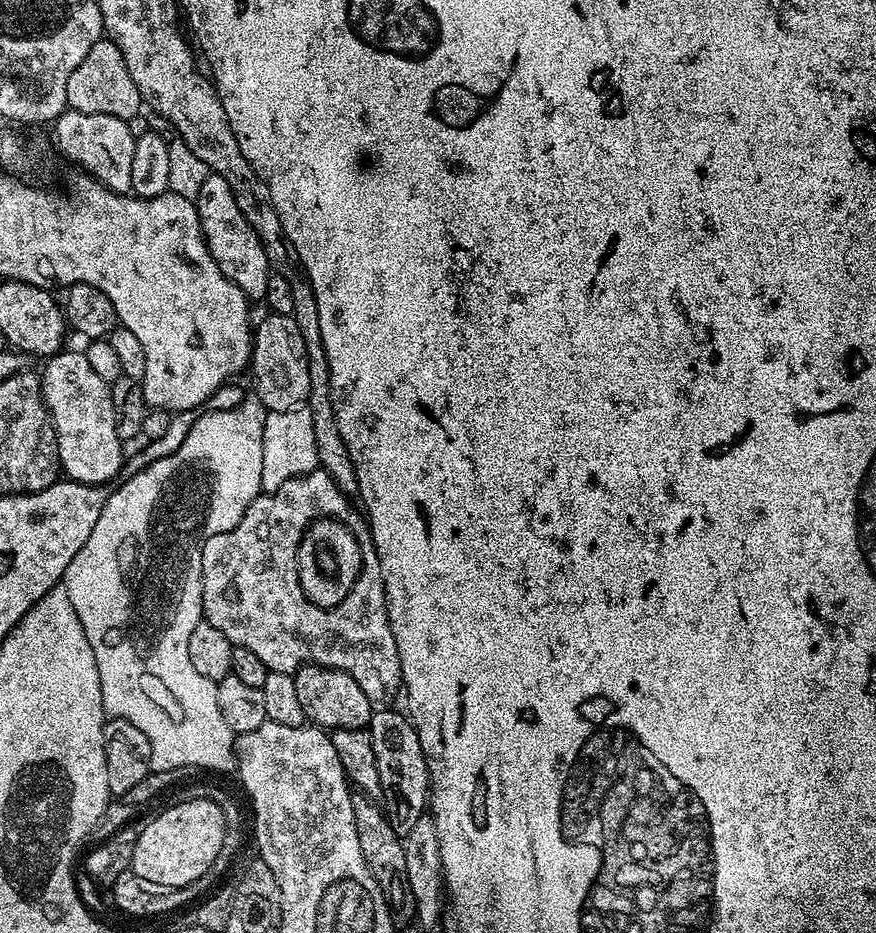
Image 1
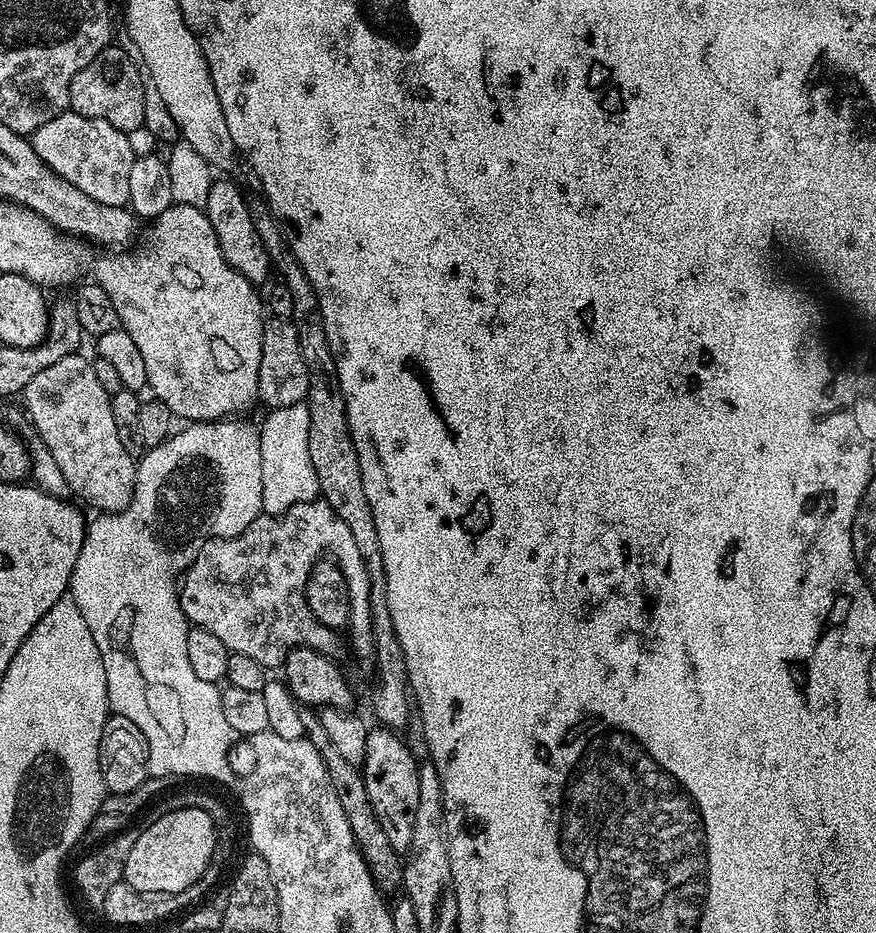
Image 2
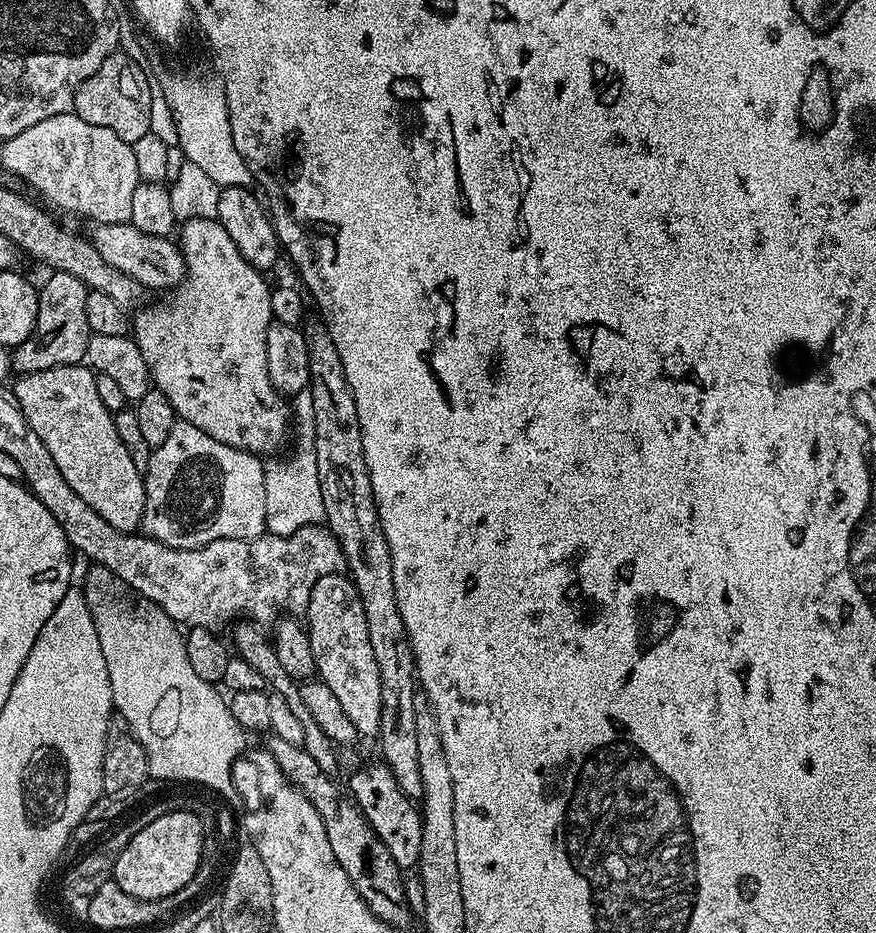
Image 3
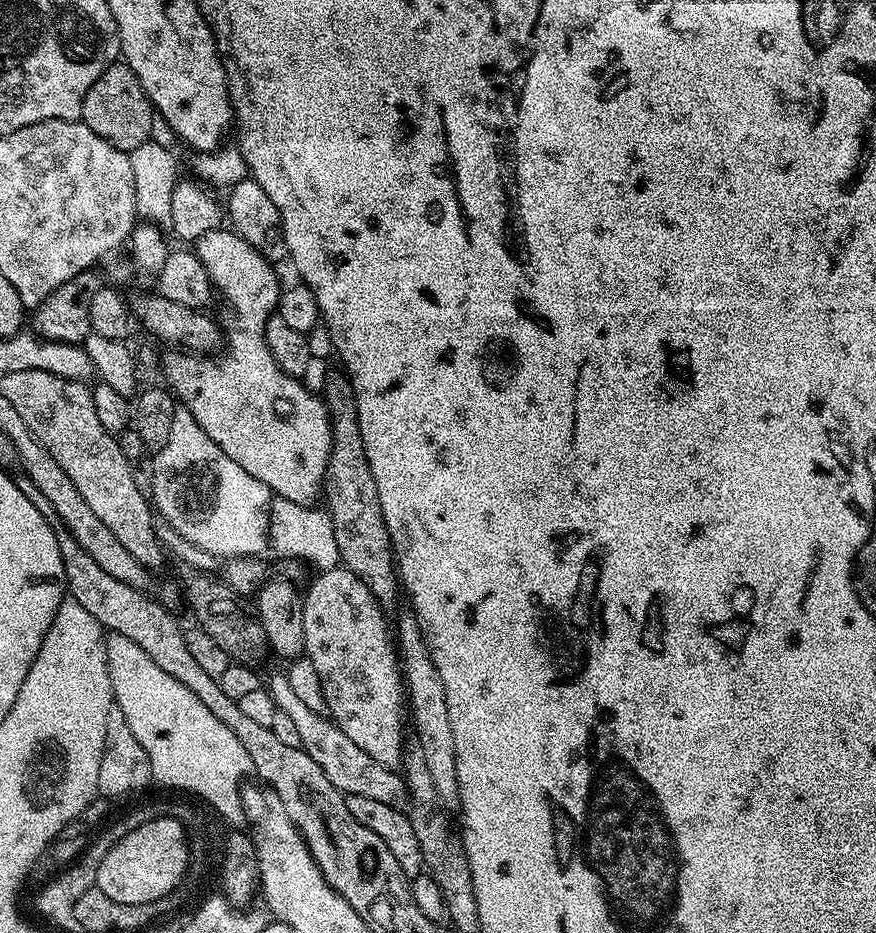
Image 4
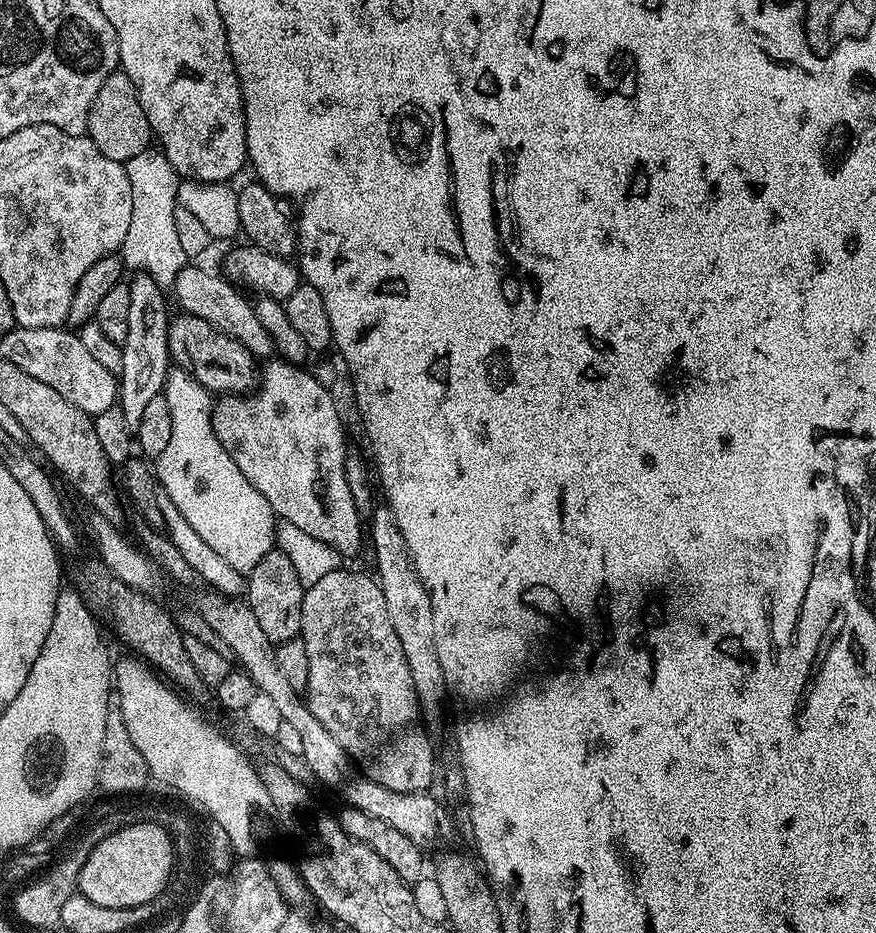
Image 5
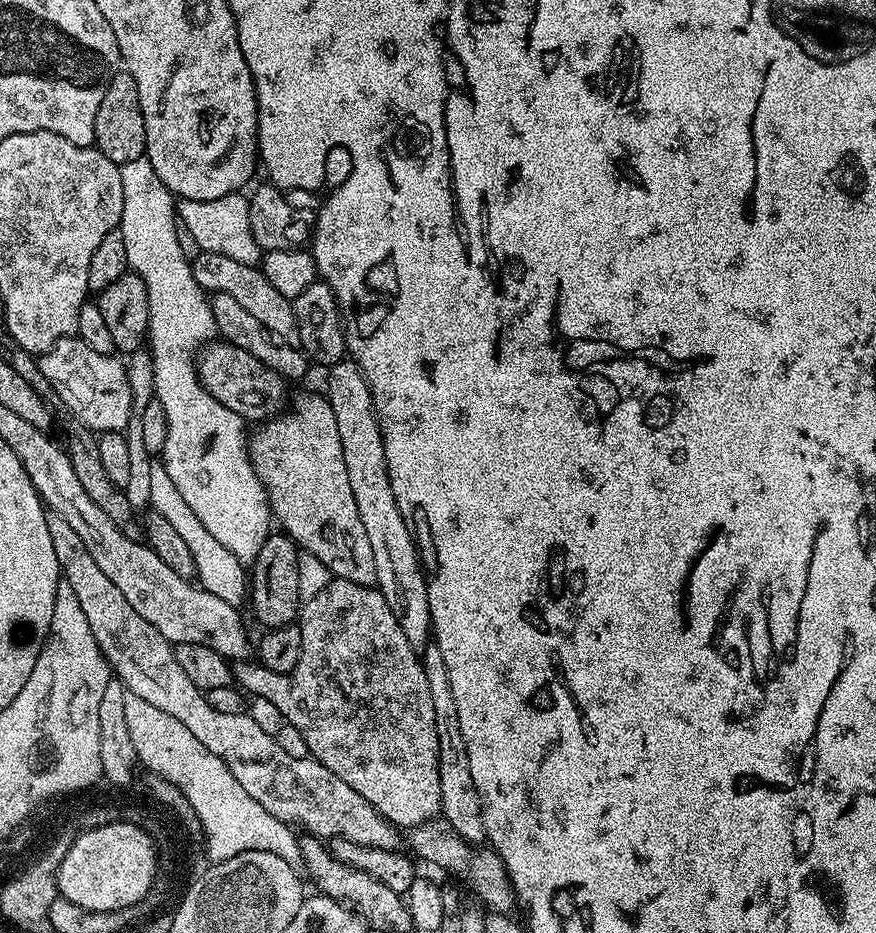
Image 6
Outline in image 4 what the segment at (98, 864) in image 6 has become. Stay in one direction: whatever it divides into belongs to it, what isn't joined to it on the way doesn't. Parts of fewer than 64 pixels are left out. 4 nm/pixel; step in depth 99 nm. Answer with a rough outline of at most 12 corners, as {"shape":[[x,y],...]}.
{"shape":[[158,817],[110,846],[97,890],[149,904],[179,889],[187,832]]}

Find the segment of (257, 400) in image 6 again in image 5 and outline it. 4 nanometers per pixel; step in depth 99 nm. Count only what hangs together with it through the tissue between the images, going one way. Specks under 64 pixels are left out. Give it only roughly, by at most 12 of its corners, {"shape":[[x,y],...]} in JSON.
{"shape":[[202,318],[169,319],[168,355],[213,394],[257,387],[257,357]]}

